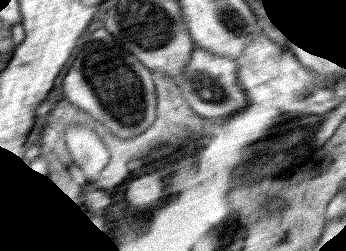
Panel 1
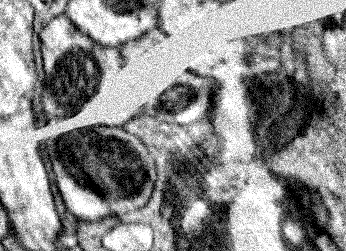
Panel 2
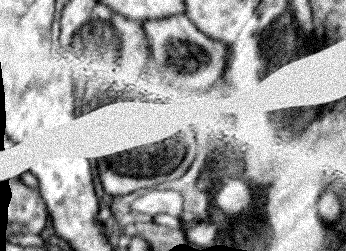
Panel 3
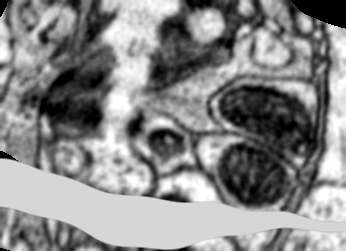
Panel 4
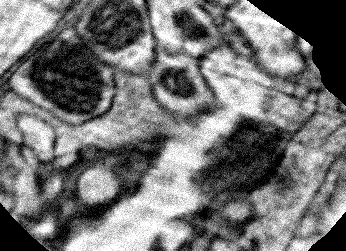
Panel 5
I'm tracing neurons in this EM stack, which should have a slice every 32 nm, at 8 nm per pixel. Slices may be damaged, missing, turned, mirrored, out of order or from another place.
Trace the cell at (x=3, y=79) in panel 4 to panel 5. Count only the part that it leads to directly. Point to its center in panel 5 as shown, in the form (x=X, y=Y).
(x=309, y=225)

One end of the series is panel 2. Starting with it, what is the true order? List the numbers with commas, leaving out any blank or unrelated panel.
2, 3, 1, 4, 5

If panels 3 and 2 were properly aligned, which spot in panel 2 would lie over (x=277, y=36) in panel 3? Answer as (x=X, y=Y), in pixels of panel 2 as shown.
(x=272, y=89)

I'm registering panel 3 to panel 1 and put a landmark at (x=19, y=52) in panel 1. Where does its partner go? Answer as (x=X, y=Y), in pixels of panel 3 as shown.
(x=48, y=197)

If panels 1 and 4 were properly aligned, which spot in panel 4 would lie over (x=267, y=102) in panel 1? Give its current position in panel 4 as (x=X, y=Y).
(x=120, y=149)

